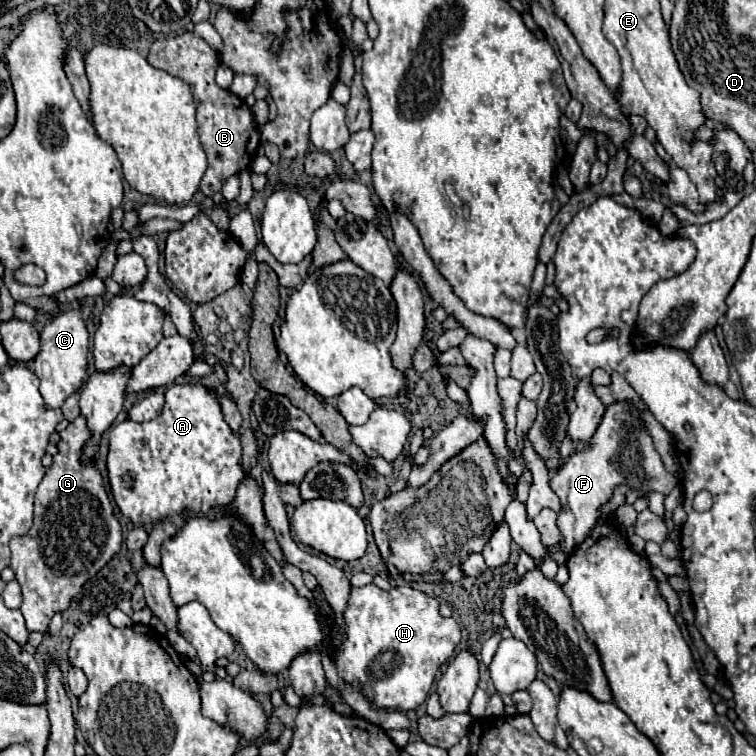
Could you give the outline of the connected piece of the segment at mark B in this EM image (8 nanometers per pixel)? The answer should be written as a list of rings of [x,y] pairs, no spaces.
[[[184,32],[174,38],[158,38],[148,52],[148,62],[154,68],[162,68],[172,76],[178,76],[186,84],[190,84],[194,102],[198,106],[198,136],[200,146],[208,156],[208,170],[200,180],[200,190],[206,196],[214,196],[222,190],[222,184],[232,174],[246,170],[252,160],[256,158],[256,150],[260,144],[260,130],[254,122],[252,110],[246,106],[244,100],[234,96],[228,90],[222,90],[214,82],[214,74],[218,68],[216,50],[208,46],[204,38],[194,36],[194,32]]]

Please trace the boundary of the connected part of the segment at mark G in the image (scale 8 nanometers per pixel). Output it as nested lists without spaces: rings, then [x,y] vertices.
[[[78,416],[60,432],[54,464],[36,488],[34,526],[26,536],[12,538],[12,564],[16,580],[22,586],[22,614],[28,632],[48,634],[54,612],[64,612],[70,600],[82,590],[84,582],[120,550],[122,528],[114,516],[110,498],[104,490],[96,464],[82,466],[82,446],[90,438],[86,420]]]

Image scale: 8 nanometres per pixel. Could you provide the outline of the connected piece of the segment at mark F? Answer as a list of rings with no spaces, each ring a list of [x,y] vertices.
[[[612,402],[606,406],[606,412],[596,428],[592,440],[582,444],[576,454],[570,456],[566,466],[552,476],[550,488],[562,498],[562,512],[558,514],[558,528],[562,530],[562,548],[572,554],[578,544],[584,542],[586,536],[602,522],[602,508],[612,500],[616,486],[626,484],[630,490],[638,490],[640,496],[648,496],[650,492],[668,494],[676,486],[676,478],[664,470],[660,454],[654,450],[652,436],[644,428],[642,414],[630,402]]]

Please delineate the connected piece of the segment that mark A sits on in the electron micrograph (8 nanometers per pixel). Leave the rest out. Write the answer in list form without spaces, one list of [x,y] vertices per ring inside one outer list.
[[[174,384],[166,390],[166,404],[158,418],[150,422],[124,420],[110,428],[108,452],[108,480],[112,496],[120,512],[134,524],[148,524],[160,518],[178,516],[184,512],[212,514],[234,500],[236,486],[244,478],[240,466],[242,446],[232,428],[224,422],[218,400],[202,384]]]

